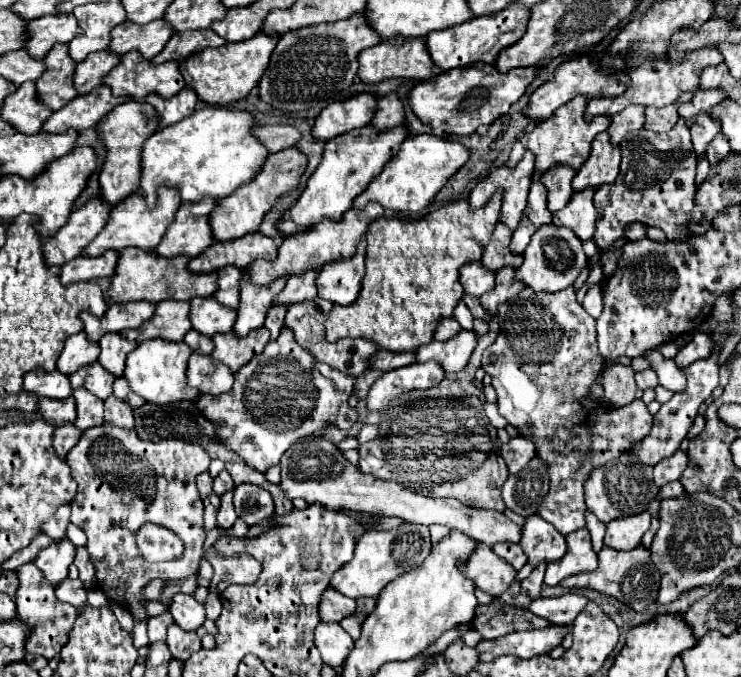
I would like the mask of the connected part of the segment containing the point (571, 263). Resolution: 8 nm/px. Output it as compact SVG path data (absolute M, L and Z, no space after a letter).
M550 223L550 225L542 225L532 235L530 245L524 251L524 263L516 269L516 279L524 281L534 291L554 293L554 291L562 291L562 289L570 287L586 263L588 263L588 259L582 249L582 241L574 235L574 231L556 227Z

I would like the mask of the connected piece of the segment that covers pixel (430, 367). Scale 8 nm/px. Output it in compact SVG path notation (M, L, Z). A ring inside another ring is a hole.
M436 361L414 363L414 365L408 365L408 367L402 367L402 369L388 371L372 385L368 399L366 399L368 407L374 409L374 411L384 409L384 407L388 407L388 403L394 397L404 395L412 389L434 387L444 377L446 377L446 371Z

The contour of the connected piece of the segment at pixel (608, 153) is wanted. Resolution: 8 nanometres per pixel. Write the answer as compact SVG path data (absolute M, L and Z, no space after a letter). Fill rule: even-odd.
M600 133L594 139L592 153L586 159L586 165L576 171L572 181L574 191L582 191L586 187L600 187L606 183L614 183L620 171L620 147L610 145L608 133Z

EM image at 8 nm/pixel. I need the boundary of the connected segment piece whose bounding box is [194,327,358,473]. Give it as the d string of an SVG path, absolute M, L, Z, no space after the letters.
M284 327L278 339L266 345L262 355L254 357L236 373L230 393L220 397L200 395L194 405L214 423L216 437L226 449L240 455L252 469L266 473L272 465L280 463L280 457L298 439L316 435L328 425L342 431L352 429L358 421L358 411L348 405L354 383L356 377L336 369L328 371L320 361L314 361L314 357L294 341L294 333Z

